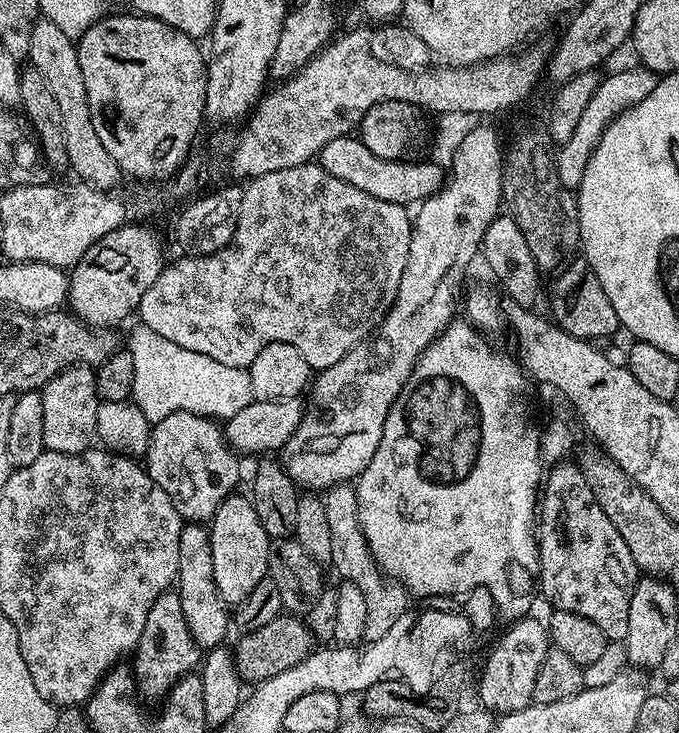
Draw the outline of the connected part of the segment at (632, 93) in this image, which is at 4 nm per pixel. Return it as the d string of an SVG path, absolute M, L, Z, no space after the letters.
M640 66L638 70L620 70L612 73L610 76L604 76L596 88L592 98L588 101L586 108L582 110L578 124L570 140L559 147L556 154L556 170L560 176L560 182L568 189L579 189L582 182L582 176L585 173L586 166L589 164L590 154L597 148L605 130L621 115L626 109L630 109L642 102L658 86L660 78L647 68Z

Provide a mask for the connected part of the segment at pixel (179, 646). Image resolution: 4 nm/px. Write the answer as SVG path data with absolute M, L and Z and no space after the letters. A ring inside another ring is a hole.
M169 590L150 606L150 614L146 614L146 630L142 630L142 638L136 643L136 684L140 692L148 700L159 701L168 695L168 691L182 677L195 673L202 663L202 649L190 634L190 626L186 626L186 614L182 612L182 598L179 591Z

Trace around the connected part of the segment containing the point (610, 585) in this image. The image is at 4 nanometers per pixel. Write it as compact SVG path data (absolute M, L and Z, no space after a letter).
M568 462L553 464L547 469L538 508L538 547L540 549L539 595L541 592L553 604L551 607L557 612L582 614L582 618L590 618L590 622L594 622L594 626L598 626L598 630L602 630L602 634L606 634L606 638L610 642L623 642L626 638L626 630L630 630L630 598L634 594L634 586L638 579L638 569L634 562L634 554L630 554L630 546L626 546L626 542L622 542L622 534L618 534L618 530L614 530L614 522L610 522L610 518L606 518L606 514L598 504L597 499L594 498L594 493L590 490L590 486L587 485L586 478L580 468L576 466L571 468Z

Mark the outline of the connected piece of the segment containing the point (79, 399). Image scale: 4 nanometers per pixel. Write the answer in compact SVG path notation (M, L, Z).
M81 362L48 381L40 392L42 398L42 438L49 452L78 454L89 451L97 439L96 423L101 404L96 393L96 373L89 365Z

